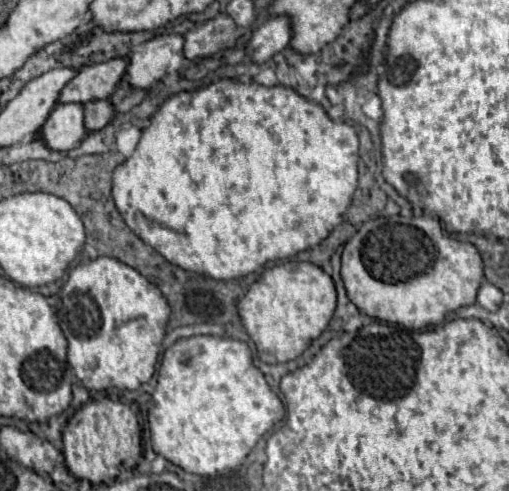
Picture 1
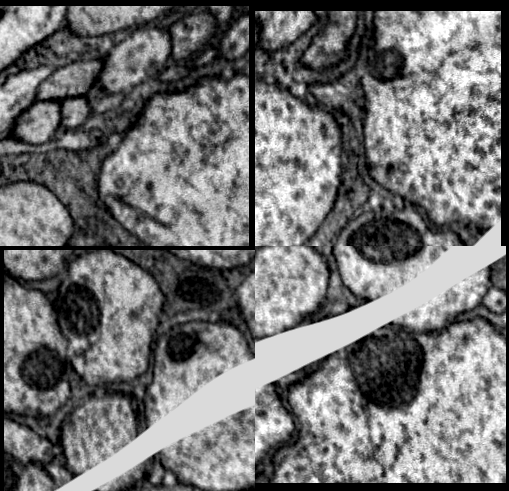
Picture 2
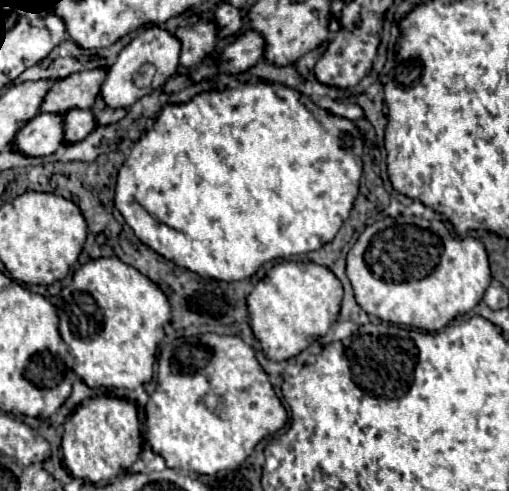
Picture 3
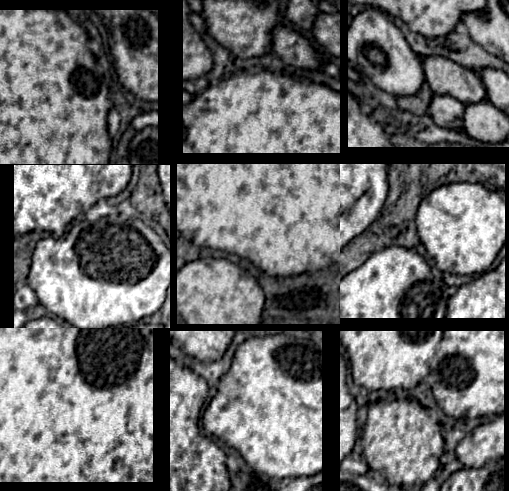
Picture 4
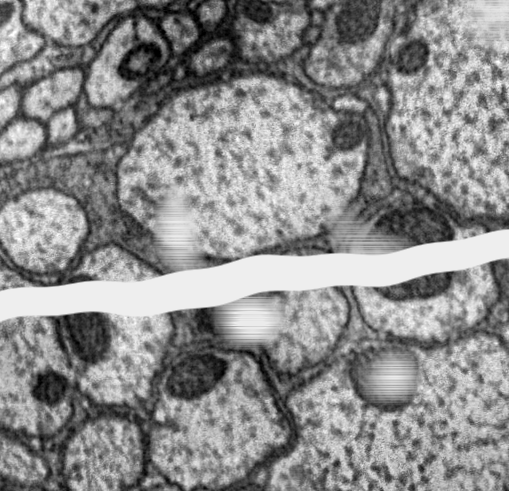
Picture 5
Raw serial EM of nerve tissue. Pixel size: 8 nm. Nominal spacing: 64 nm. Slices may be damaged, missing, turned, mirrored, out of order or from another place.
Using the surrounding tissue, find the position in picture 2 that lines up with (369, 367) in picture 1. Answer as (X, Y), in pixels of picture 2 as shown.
(374, 373)

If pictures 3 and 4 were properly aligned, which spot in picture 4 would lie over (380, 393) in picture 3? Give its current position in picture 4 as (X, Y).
(111, 383)

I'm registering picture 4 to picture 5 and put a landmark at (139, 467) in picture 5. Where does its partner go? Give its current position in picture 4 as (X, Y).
(366, 451)

